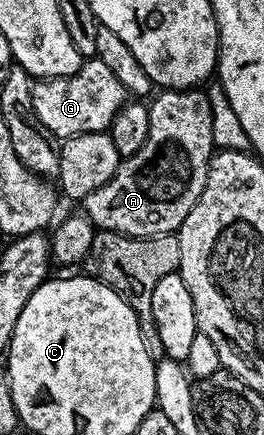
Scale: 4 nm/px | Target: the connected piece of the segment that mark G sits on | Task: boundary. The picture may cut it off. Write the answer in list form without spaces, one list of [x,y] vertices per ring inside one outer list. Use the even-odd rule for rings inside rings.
[[[98,59],[85,60],[77,73],[69,77],[37,80],[32,86],[32,98],[42,127],[56,139],[111,130],[112,121],[126,103],[122,83],[118,83],[114,71]]]

